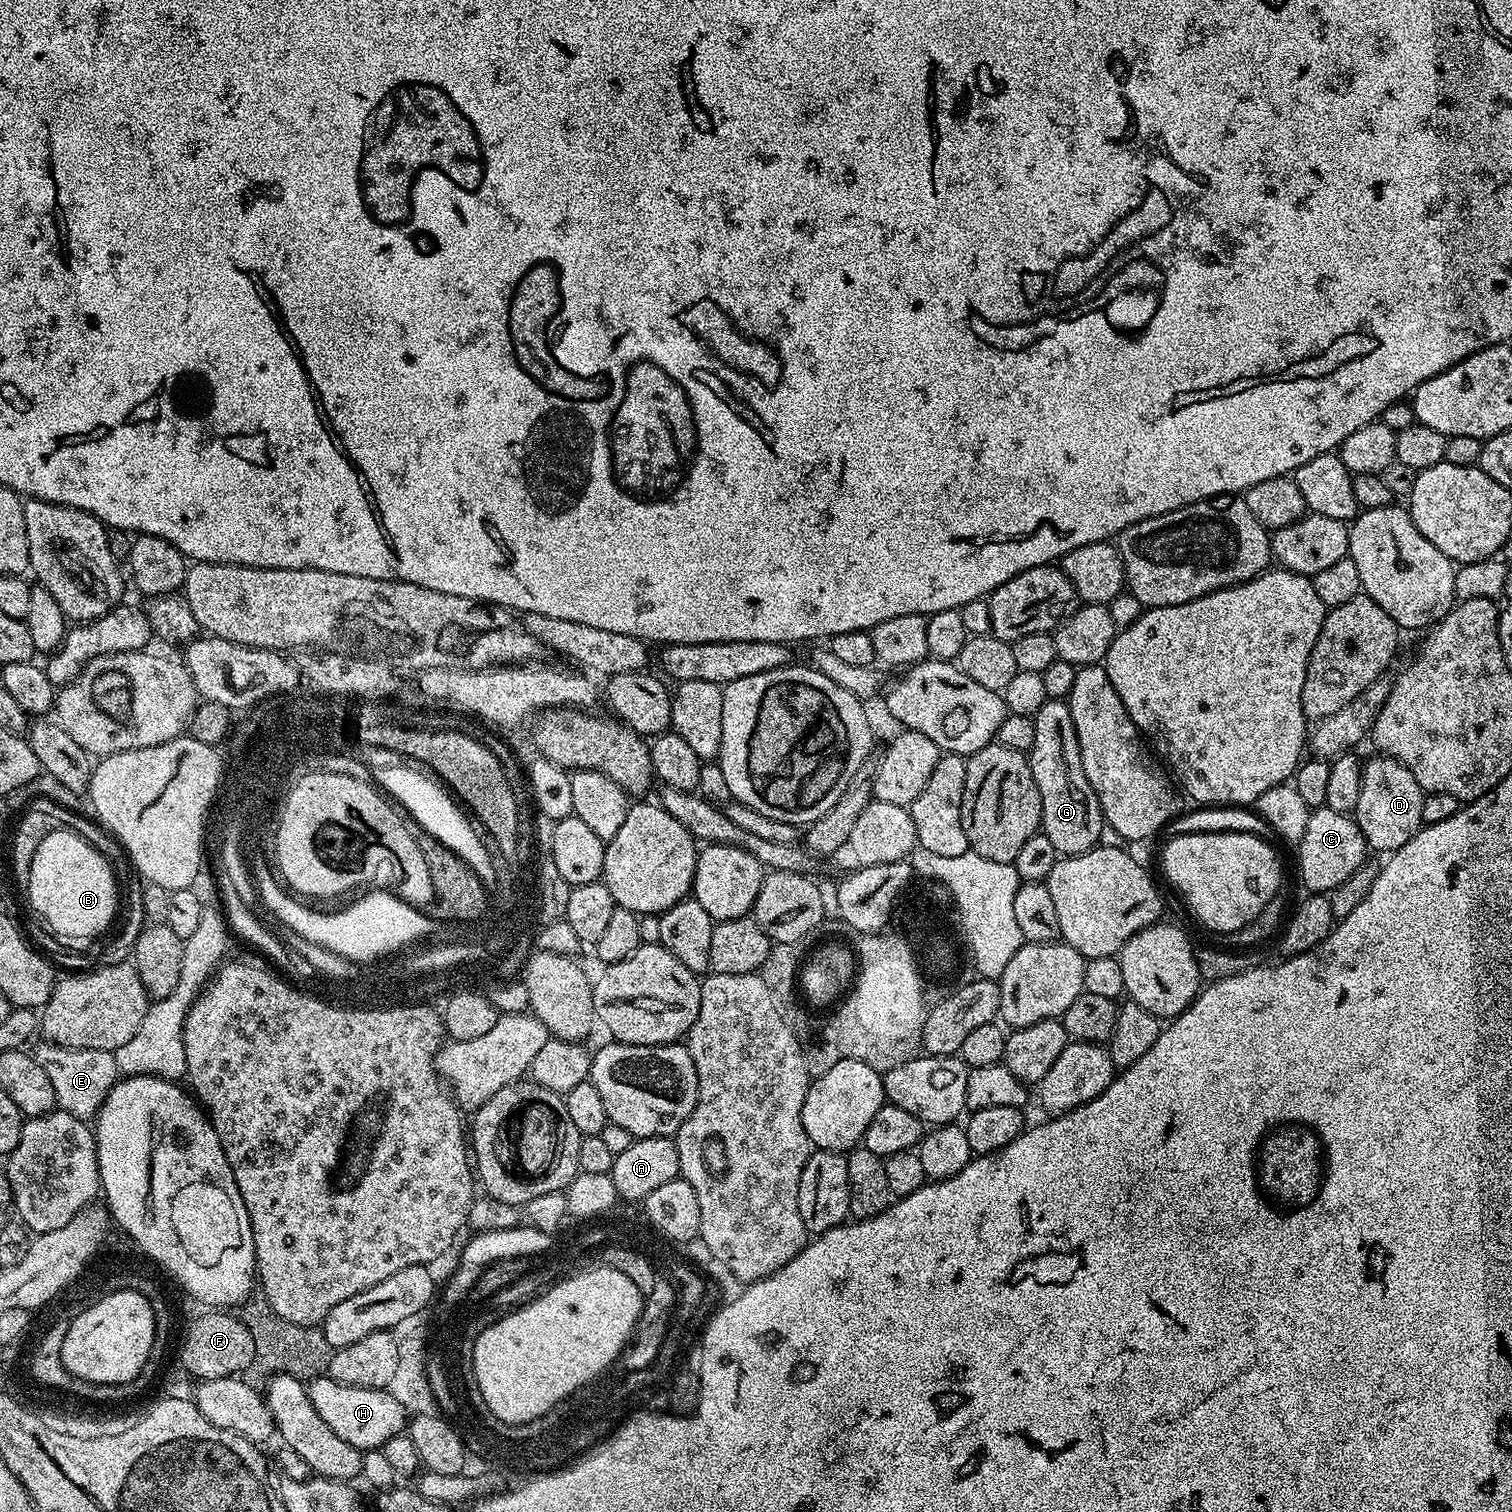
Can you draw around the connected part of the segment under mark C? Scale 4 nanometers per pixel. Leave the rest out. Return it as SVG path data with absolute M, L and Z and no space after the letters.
M1325 807L1315 809L1309 815L1298 851L1296 864L1300 867L1300 880L1312 894L1331 892L1338 882L1346 882L1346 878L1350 878L1366 859L1364 835L1355 819L1347 812L1335 812Z

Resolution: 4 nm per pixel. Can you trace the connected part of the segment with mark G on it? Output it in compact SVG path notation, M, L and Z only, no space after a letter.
M1049 698L1034 717L1034 742L1027 752L1034 786L1040 795L1040 826L1050 846L1061 856L1081 856L1101 843L1100 831L1105 831L1104 814L1094 802L1088 779L1082 770L1080 747L1067 703Z

